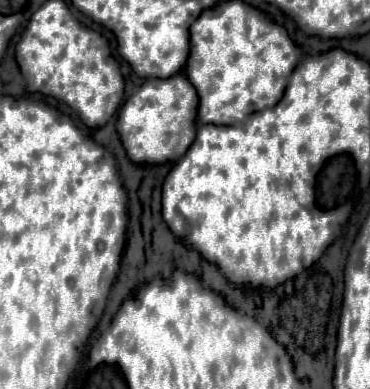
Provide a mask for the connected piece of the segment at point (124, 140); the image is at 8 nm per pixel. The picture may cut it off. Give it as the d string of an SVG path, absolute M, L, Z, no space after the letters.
M183 73L169 79L145 81L143 87L125 101L117 119L117 133L129 161L141 167L179 161L195 137L197 103L195 87Z

